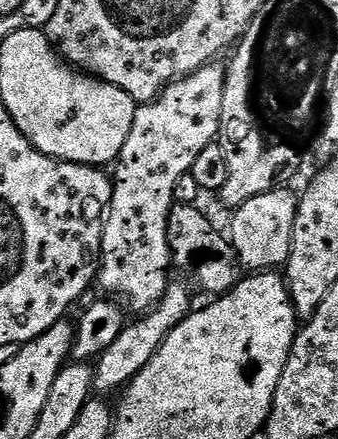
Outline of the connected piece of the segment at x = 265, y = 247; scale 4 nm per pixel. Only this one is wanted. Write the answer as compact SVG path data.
M275 189L244 201L233 212L234 220L230 223L228 238L233 246L239 264L243 263L250 273L270 273L273 267L285 268L292 249L292 233L298 212L299 196L290 189Z

